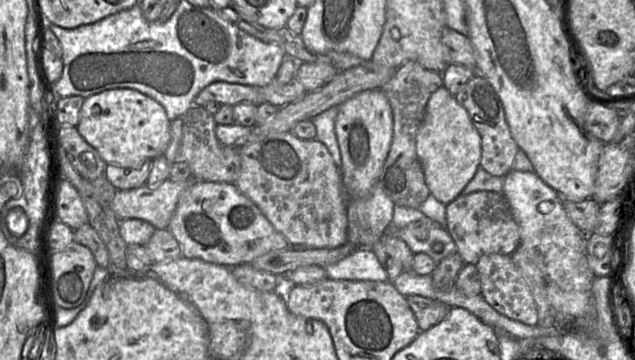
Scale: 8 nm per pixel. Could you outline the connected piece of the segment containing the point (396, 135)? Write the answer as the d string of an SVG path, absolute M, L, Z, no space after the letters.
M408 61L399 66L392 77L380 87L391 105L393 136L379 182L395 205L419 209L430 194L416 153L416 135L424 119L430 96L442 85L442 73L428 70L415 61Z

